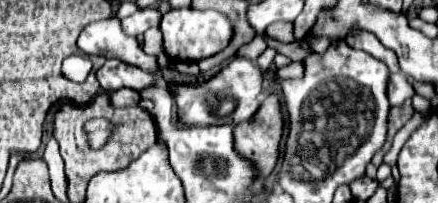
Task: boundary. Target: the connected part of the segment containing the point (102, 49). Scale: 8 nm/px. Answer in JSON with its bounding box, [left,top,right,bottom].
[78,18,158,74]

